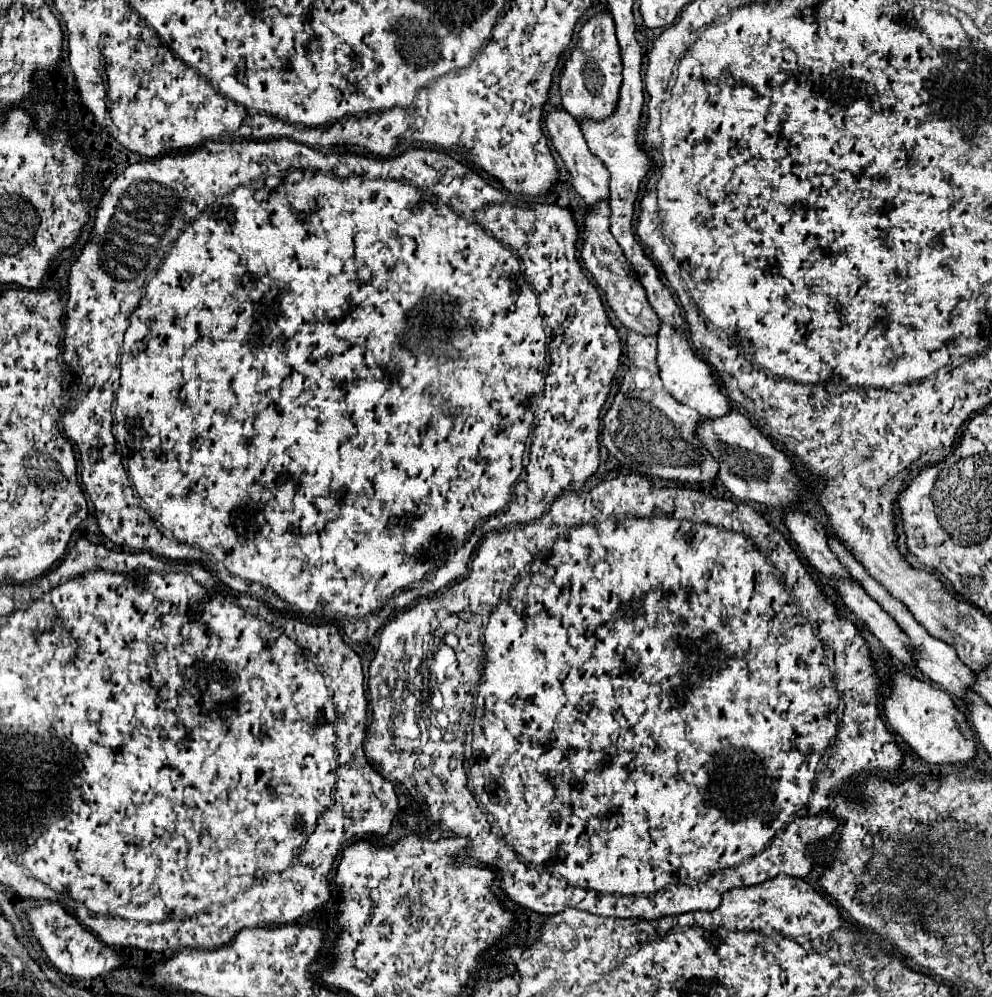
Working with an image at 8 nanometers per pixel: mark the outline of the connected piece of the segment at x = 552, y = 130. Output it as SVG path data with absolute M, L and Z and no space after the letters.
M554 108L552 114L546 120L546 130L552 138L552 144L556 148L556 152L560 154L560 158L564 160L568 172L572 174L572 186L574 190L584 198L586 206L594 206L600 200L610 200L610 190L608 190L608 180L610 180L610 172L606 170L606 166L590 152L590 148L586 146L586 140L582 136L582 130L578 126L576 120L570 118L570 114L566 114L564 108Z

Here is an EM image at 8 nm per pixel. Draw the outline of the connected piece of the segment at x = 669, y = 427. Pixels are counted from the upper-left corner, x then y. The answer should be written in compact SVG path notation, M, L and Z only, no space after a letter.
M630 334L626 340L628 348L628 360L630 370L624 376L624 382L614 396L612 408L604 416L604 428L602 428L602 442L608 448L608 452L618 458L626 466L634 466L638 472L650 476L650 478L664 478L664 480L680 480L680 482L708 482L714 480L718 474L718 462L708 452L708 448L696 438L696 428L702 422L702 416L696 414L692 408L680 404L668 390L664 388L660 380L660 370L656 364L656 336L640 336Z

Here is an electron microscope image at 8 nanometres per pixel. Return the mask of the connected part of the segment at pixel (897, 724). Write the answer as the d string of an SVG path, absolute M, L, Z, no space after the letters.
M892 674L892 690L884 698L884 712L890 726L916 750L928 764L968 764L976 756L974 732L964 712L960 712L944 690L936 690L926 680L916 680L906 674Z

